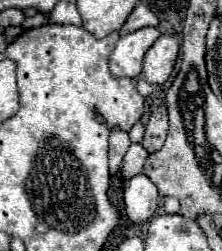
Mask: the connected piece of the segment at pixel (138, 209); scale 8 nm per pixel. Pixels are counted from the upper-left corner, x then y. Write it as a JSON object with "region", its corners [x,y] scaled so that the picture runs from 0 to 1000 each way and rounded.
{"region":[[[608,697],[563,745],[563,841],[599,888],[689,865],[716,801],[716,761],[662,697]]]}

